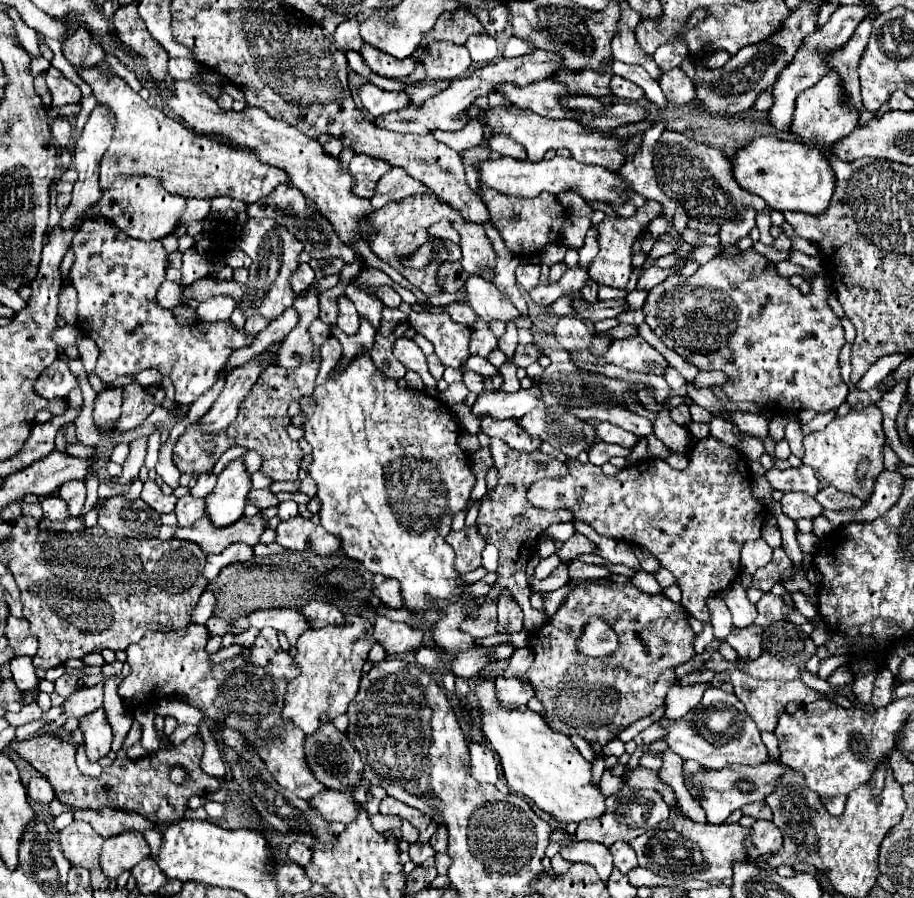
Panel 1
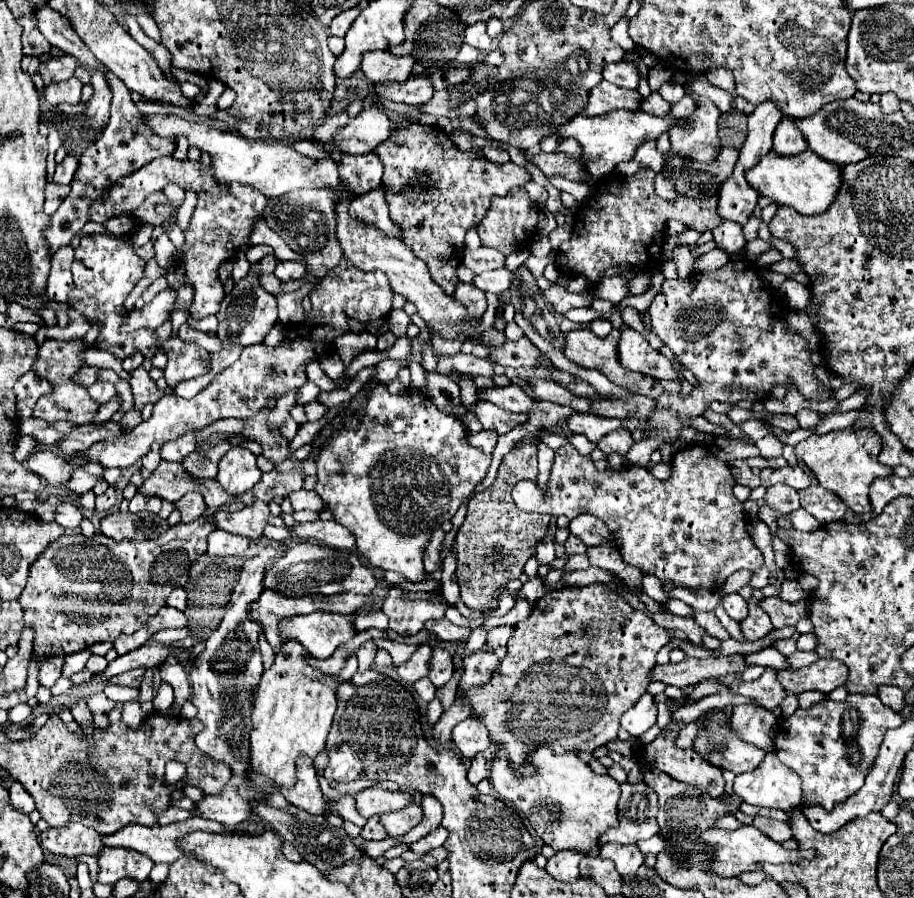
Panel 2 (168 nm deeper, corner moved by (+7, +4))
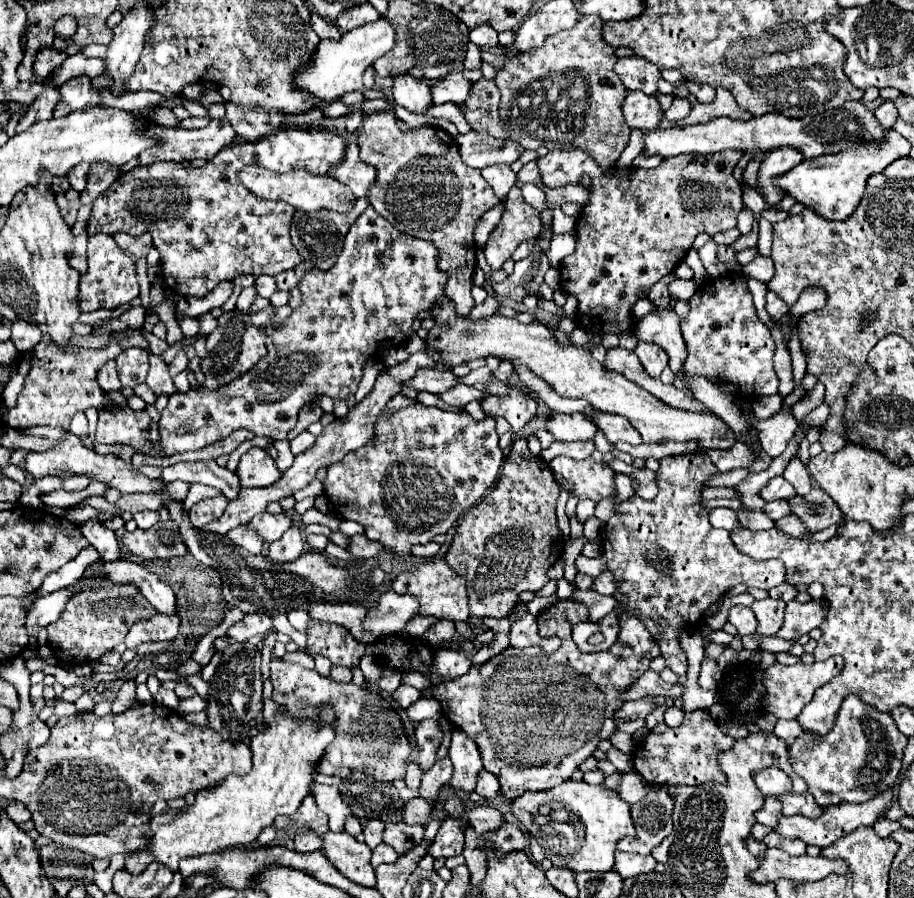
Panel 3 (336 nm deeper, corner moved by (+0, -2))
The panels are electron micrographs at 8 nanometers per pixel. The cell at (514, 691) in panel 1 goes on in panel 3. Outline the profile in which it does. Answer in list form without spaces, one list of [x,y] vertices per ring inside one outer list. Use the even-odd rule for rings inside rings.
[[[460,730],[452,732],[450,760],[454,766],[454,774],[448,786],[462,792],[472,792],[476,786],[476,776],[482,770],[482,760],[476,744],[472,744],[472,740],[468,740],[468,736],[464,736],[464,732]]]

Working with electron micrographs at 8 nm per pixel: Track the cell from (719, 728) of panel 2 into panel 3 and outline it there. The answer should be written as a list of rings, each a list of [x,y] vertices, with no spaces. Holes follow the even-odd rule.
[[[766,768],[756,774],[756,786],[764,796],[782,796],[792,790],[792,780],[780,768]]]

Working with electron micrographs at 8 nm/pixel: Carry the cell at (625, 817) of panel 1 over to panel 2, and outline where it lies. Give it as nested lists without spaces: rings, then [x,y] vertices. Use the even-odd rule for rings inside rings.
[[[621,782],[619,826],[605,832],[605,842],[635,844],[651,838],[657,830],[657,794],[643,782]]]

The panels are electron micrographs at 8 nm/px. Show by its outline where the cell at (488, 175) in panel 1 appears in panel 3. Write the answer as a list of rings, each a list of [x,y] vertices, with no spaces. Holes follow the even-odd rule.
[[[394,110],[372,112],[358,136],[360,160],[376,168],[376,182],[368,192],[370,206],[384,216],[398,232],[424,238],[440,248],[440,268],[450,274],[446,296],[452,300],[456,314],[468,316],[474,308],[470,296],[472,274],[476,270],[474,228],[484,212],[500,200],[480,170],[468,168],[460,160],[454,138],[438,126],[420,126],[402,132],[396,126]]]

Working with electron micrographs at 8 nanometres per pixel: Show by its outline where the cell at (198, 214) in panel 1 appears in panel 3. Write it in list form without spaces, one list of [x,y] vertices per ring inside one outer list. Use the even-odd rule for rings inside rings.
[[[116,232],[116,234],[112,234],[112,238],[114,238],[114,242],[122,248],[122,252],[132,254],[132,256],[136,256],[136,258],[140,258],[140,256],[144,254],[144,248],[150,248],[150,246],[152,246],[148,234],[142,234],[142,236],[138,236],[138,238],[134,238],[134,236],[128,236],[128,234],[124,234],[124,232]]]

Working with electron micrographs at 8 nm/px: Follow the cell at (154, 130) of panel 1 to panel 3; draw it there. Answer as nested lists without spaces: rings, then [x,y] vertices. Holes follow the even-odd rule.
[[[244,168],[244,172],[240,172],[240,180],[242,184],[254,192],[258,198],[266,198],[266,200],[282,200],[290,206],[294,206],[296,210],[302,212],[316,212],[316,210],[334,210],[334,212],[350,212],[356,196],[352,194],[352,190],[346,184],[340,184],[338,180],[334,180],[328,174],[308,174],[308,172],[288,172],[288,174],[276,174],[276,172],[268,172],[266,168]]]

